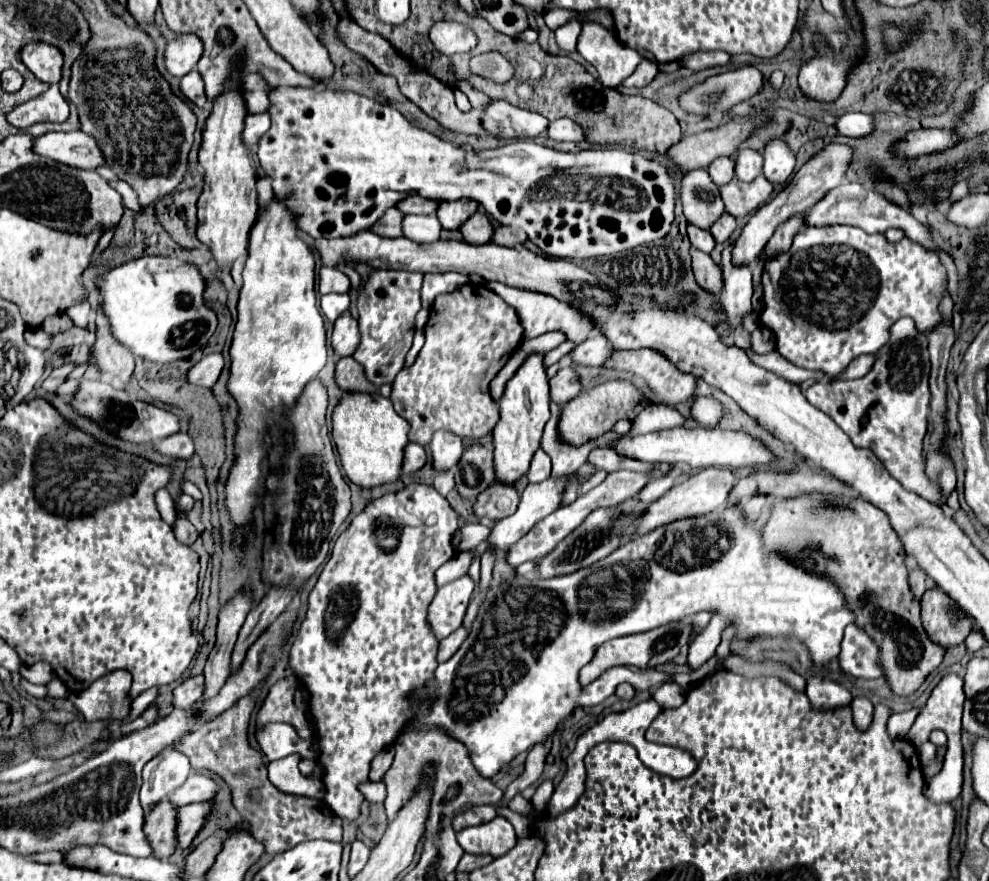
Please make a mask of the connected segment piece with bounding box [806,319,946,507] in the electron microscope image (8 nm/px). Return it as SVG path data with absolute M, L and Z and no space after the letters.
M900 319L892 325L892 341L878 353L878 361L872 371L860 381L832 381L832 383L816 383L806 391L806 399L822 409L826 415L834 419L834 423L852 439L856 447L870 449L886 467L888 473L904 485L904 489L920 495L922 499L944 507L944 495L936 481L930 481L924 473L924 437L928 429L928 413L930 413L930 391L928 391L928 375L930 375L930 359L928 359L928 341L926 333L916 333L912 319Z

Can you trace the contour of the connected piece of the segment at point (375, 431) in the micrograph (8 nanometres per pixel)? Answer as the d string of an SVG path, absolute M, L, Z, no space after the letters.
M352 357L336 361L336 383L340 389L346 391L346 395L334 409L332 437L336 441L348 479L362 489L396 483L402 473L402 455L404 445L408 443L408 423L394 411L390 399L380 395L368 395L378 393L378 389L366 379L364 367L360 367L360 363L356 363Z

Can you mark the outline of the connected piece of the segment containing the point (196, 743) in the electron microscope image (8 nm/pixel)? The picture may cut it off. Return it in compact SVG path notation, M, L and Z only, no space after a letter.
M244 697L234 703L228 711L212 721L200 725L200 729L184 735L176 743L176 751L184 753L190 759L190 765L198 771L218 773L232 787L234 807L242 813L246 821L252 821L252 835L266 845L268 853L282 853L304 839L326 839L342 841L342 819L324 805L320 799L304 797L286 797L280 793L266 775L266 765L262 763L262 753L248 745L248 721L254 709L254 699Z

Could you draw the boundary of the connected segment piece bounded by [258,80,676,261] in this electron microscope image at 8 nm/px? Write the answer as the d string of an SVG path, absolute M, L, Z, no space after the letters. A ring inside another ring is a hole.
M330 80L318 81L314 88L268 89L268 97L272 97L272 109L268 109L272 127L260 139L258 159L272 179L274 193L298 215L300 229L312 239L352 237L360 231L368 231L388 209L396 207L398 201L410 193L434 201L474 199L500 225L526 231L528 239L546 255L572 261L612 255L662 239L674 221L674 171L670 165L652 161L640 151L584 149L564 153L534 141L514 141L504 147L470 153L412 125L390 105L332 89ZM552 179L562 179L566 187L554 185Z

